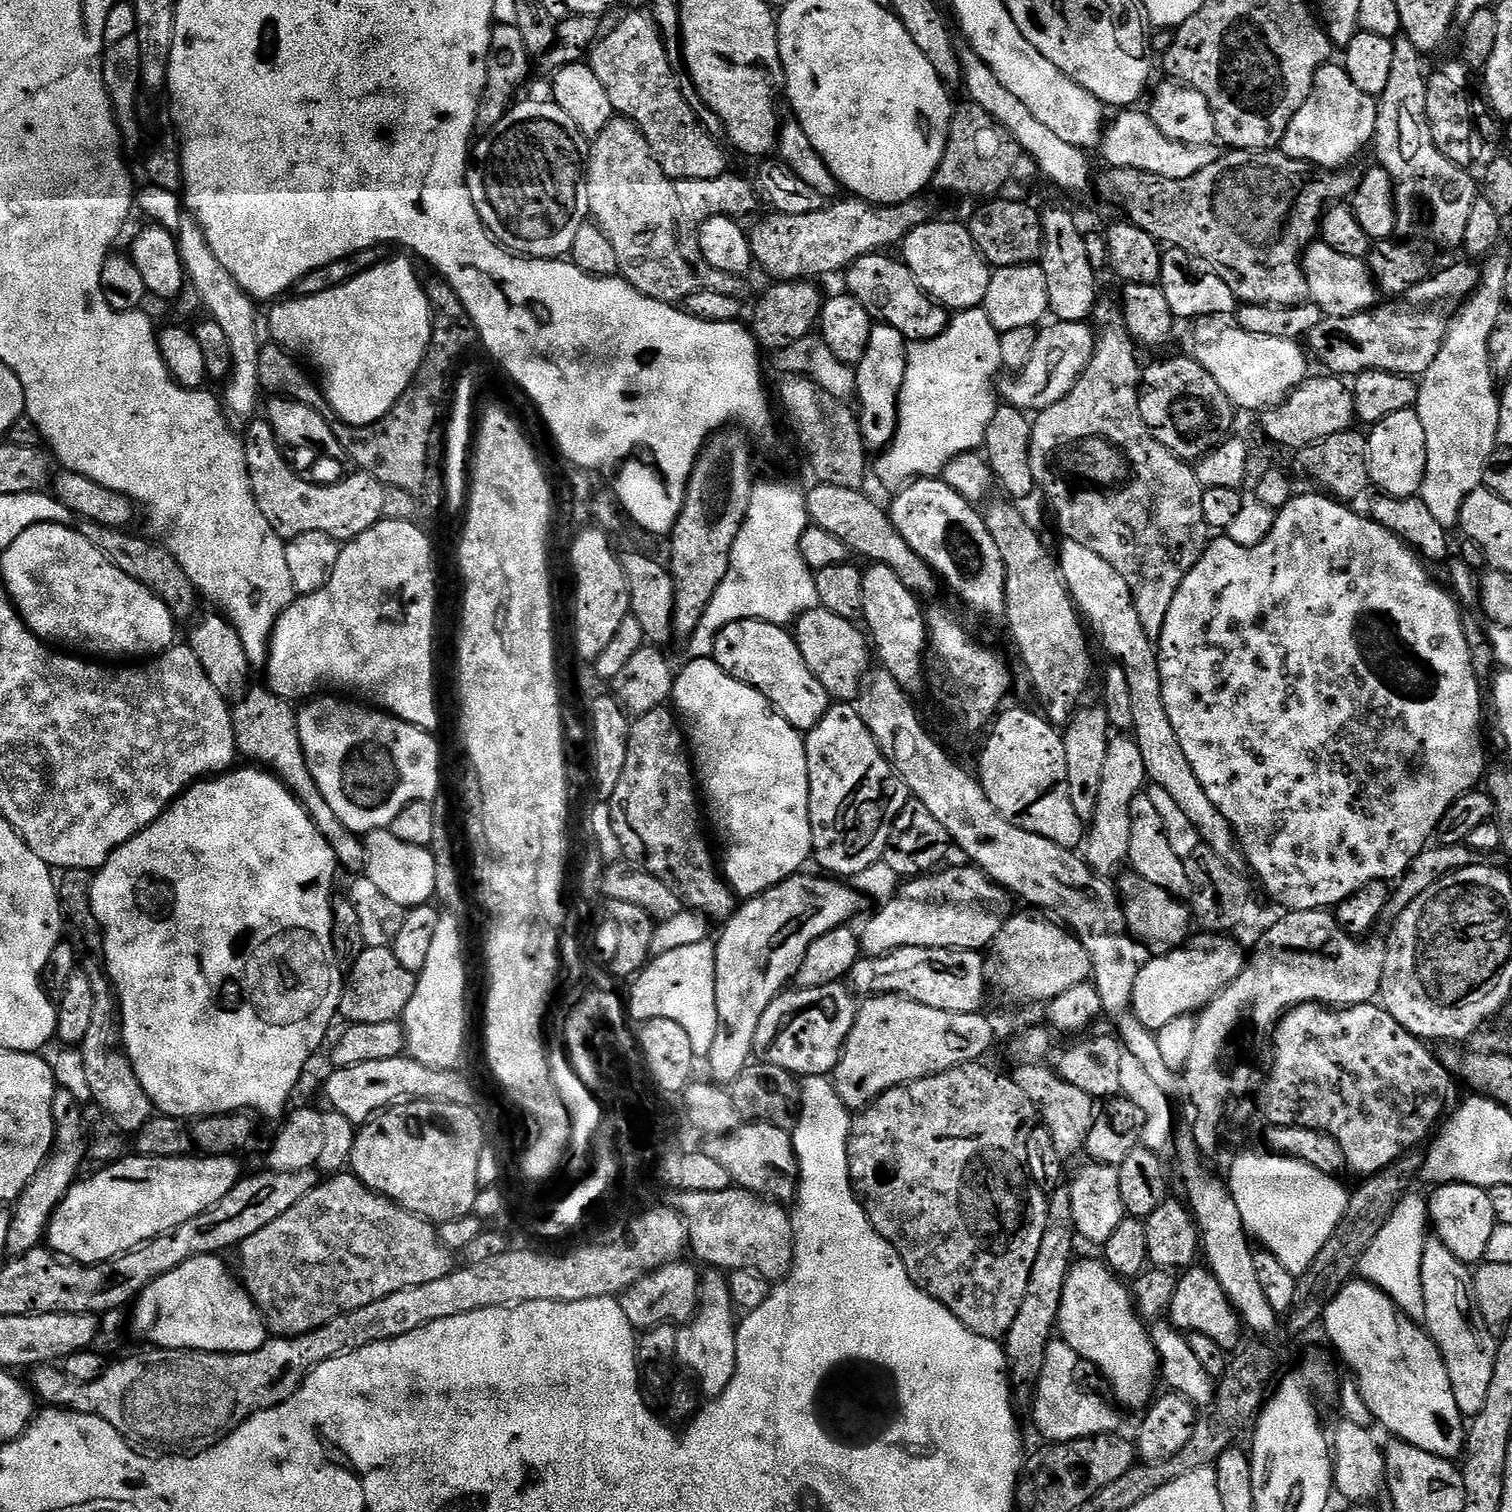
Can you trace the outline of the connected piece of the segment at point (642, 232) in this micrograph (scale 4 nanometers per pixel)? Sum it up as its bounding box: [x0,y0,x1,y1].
[586,118,745,306]

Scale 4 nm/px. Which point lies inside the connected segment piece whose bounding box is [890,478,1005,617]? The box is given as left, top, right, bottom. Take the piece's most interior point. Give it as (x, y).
(943, 528)

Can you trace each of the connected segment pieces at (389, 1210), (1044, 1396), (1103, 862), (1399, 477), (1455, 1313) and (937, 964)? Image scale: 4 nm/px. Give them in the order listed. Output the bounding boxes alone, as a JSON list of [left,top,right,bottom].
[[238,1174,454,1338],[1030,1338,1121,1444],[1082,734,1148,878],[1368,408,1426,498],[1421,1238,1498,1418],[850,946,986,1012]]

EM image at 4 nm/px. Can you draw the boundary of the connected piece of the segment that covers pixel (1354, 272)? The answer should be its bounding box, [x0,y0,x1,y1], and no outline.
[1302,242,1377,316]

